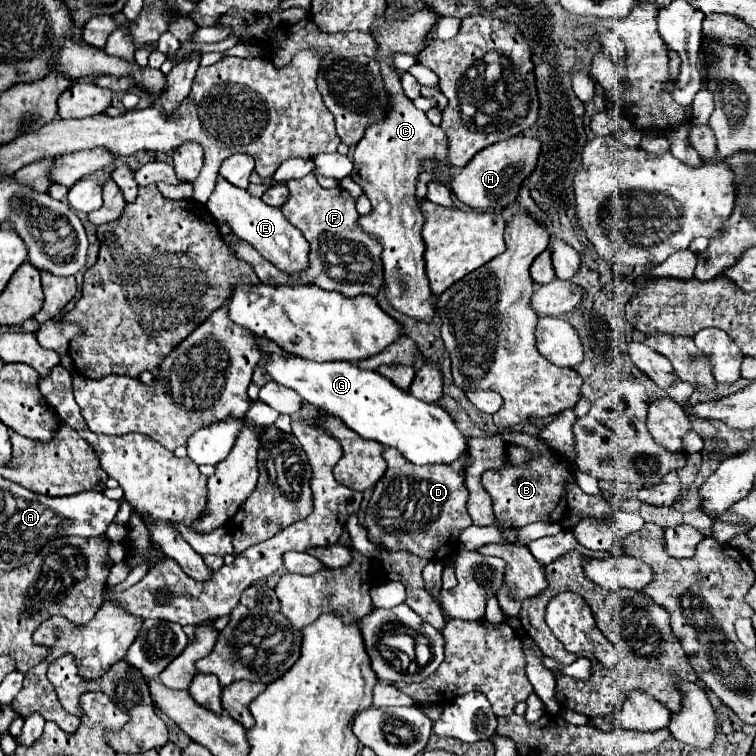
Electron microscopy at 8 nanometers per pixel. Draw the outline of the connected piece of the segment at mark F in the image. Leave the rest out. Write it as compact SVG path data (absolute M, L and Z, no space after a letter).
M307 174L305 178L299 180L289 180L289 198L281 206L281 212L285 218L295 224L301 234L307 238L311 244L311 266L301 274L301 276L287 276L281 270L277 270L271 262L267 262L251 244L235 238L225 238L227 246L235 252L237 258L243 258L255 268L255 274L263 284L315 284L323 290L333 290L339 292L347 298L353 296L377 296L379 288L383 286L383 264L381 264L381 246L369 238L357 224L357 210L355 210L355 200L351 194L339 186L335 188L321 188L315 180L313 174Z

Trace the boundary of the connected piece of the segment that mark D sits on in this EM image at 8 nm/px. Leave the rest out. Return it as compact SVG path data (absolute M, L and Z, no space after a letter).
M385 450L385 476L373 488L365 512L365 528L371 542L379 542L389 550L409 550L427 560L445 560L455 556L459 548L459 534L471 526L467 512L465 468L467 454L451 466L415 466L399 454L399 450Z

